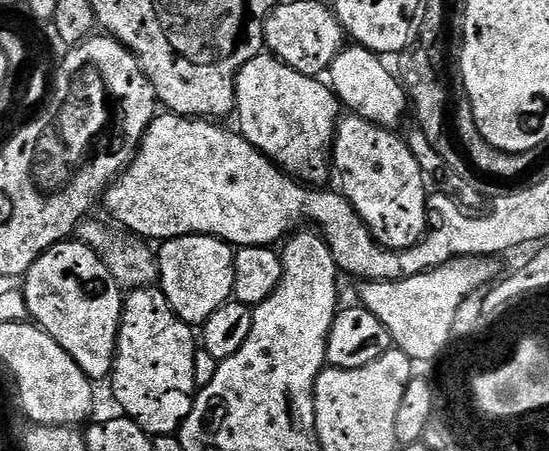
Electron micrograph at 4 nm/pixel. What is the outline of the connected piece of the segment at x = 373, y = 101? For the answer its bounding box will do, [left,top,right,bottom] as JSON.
[329,46,409,129]

